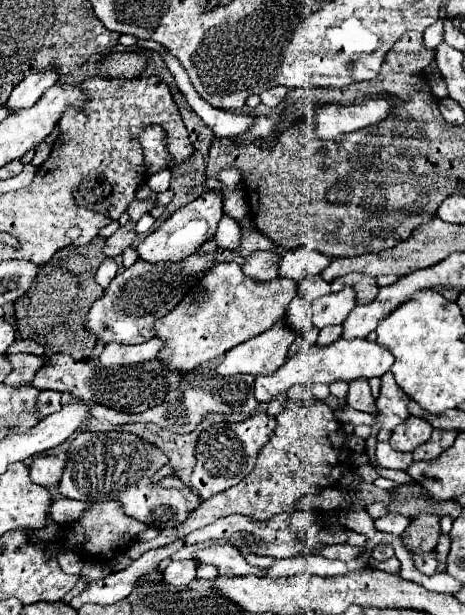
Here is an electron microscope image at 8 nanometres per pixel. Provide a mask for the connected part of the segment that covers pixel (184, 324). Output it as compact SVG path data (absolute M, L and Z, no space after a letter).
M217 262L169 314L155 322L155 336L165 342L157 360L169 366L169 370L187 372L207 360L223 356L233 346L269 330L279 318L283 318L295 290L297 284L287 278L275 278L261 284L247 278L239 264Z

